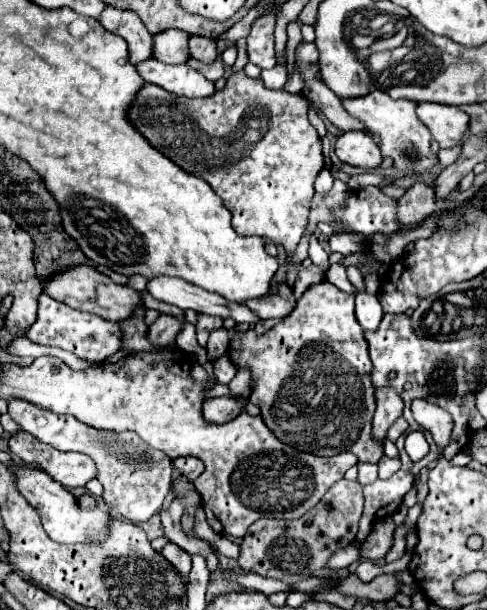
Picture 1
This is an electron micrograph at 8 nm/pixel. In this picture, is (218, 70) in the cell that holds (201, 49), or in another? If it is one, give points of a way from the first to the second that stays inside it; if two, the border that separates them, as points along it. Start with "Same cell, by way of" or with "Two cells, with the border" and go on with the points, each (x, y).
Two cells, with the border (191, 58), (197, 59), (198, 61), (207, 64), (214, 63), (214, 61), (216, 60)

